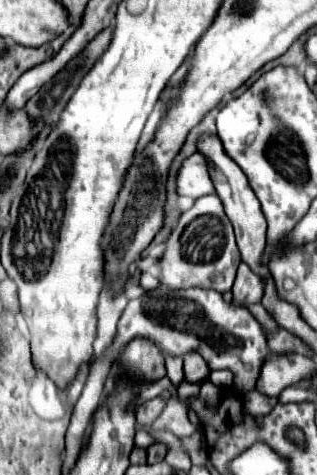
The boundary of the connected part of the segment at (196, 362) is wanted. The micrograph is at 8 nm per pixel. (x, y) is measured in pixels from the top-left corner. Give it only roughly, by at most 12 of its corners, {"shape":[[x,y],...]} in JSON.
{"shape":[[197,351],[185,355],[187,381],[203,381],[209,373]]}

